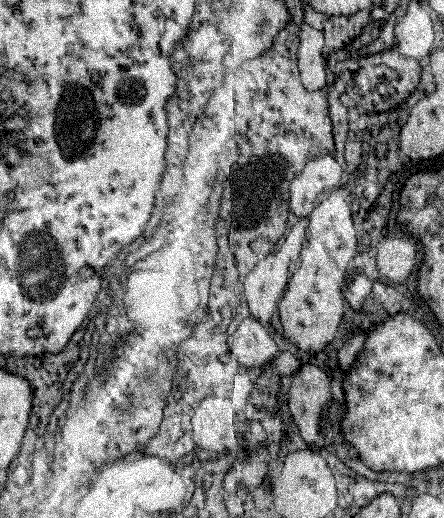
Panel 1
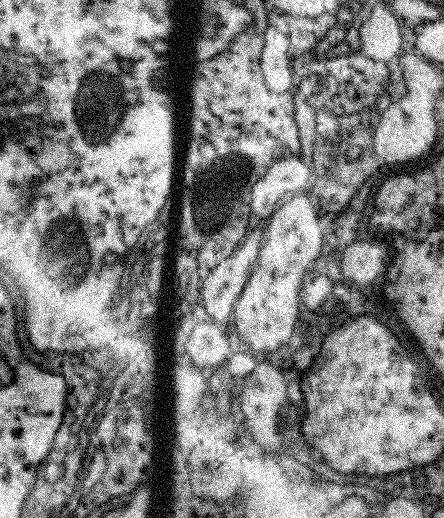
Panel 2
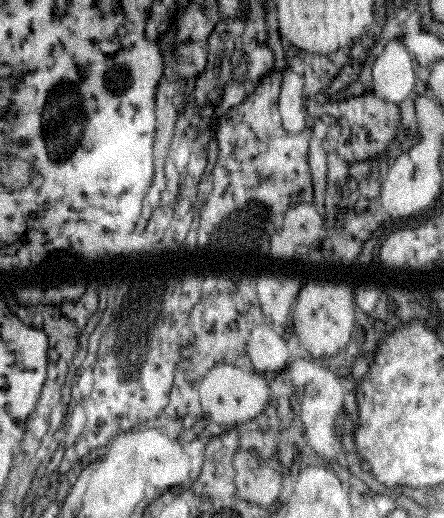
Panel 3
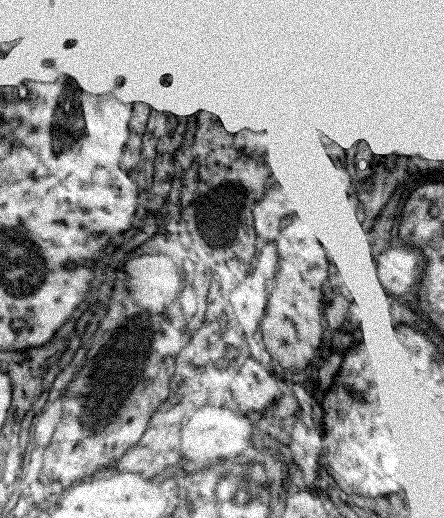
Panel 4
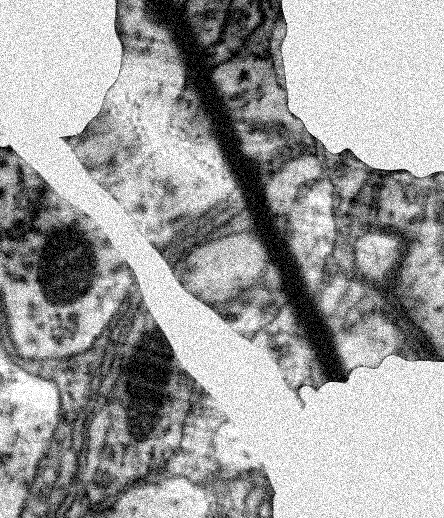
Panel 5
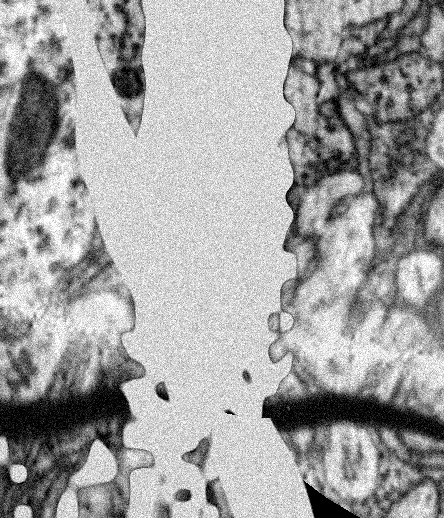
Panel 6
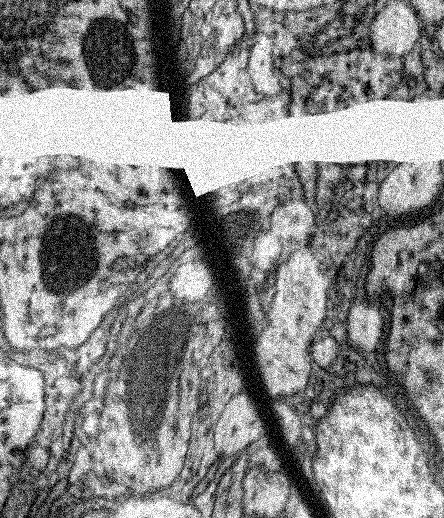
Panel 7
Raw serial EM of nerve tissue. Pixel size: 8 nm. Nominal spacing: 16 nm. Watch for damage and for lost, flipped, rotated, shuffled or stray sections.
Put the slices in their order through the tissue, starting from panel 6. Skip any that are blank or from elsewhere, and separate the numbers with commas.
6, 5, 4, 1, 2, 3, 7

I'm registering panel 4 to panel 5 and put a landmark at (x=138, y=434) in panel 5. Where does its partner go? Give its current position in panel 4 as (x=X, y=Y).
(x=90, y=430)

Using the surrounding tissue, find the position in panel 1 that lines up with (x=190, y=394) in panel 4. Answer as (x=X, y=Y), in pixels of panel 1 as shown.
(x=193, y=387)

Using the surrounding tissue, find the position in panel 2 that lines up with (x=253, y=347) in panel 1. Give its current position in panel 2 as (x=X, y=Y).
(x=207, y=348)

